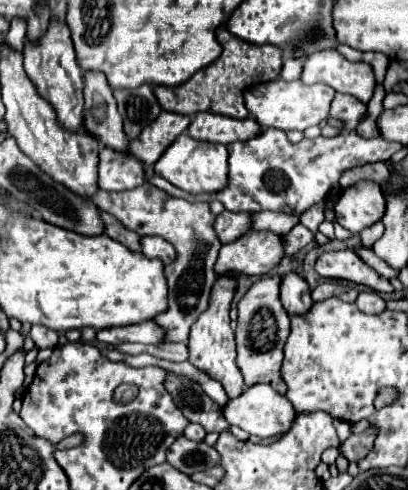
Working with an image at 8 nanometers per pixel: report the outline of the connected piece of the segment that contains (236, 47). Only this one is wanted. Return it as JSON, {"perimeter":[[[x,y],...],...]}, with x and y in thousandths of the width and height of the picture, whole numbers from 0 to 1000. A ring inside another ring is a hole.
{"perimeter":[[[542,51],[532,59],[532,80],[547,92],[547,112],[532,124],[522,124],[512,137],[483,145],[444,178],[400,178],[400,173],[375,178],[380,198],[390,202],[390,210],[404,227],[424,227],[439,235],[473,235],[488,227],[512,227],[512,231],[547,231],[571,243],[600,243],[610,235],[600,227],[600,206],[596,206],[600,182],[684,157],[689,137],[694,137],[694,104],[684,96],[615,92],[605,84],[591,84],[576,71],[566,71],[551,51]]]}

